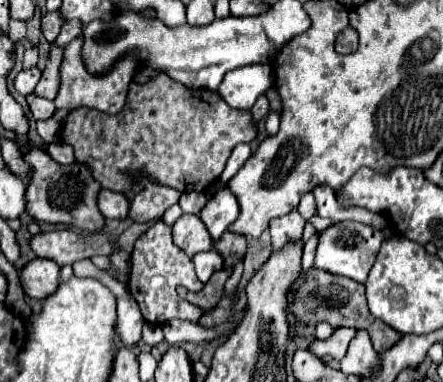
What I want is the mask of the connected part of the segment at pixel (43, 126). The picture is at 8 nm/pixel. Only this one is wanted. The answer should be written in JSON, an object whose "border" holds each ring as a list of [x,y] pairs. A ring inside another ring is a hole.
{"border":[[[52,117],[47,120],[39,120],[36,123],[36,128],[39,136],[47,143],[55,142],[57,134],[60,131],[61,137],[61,125]]]}

